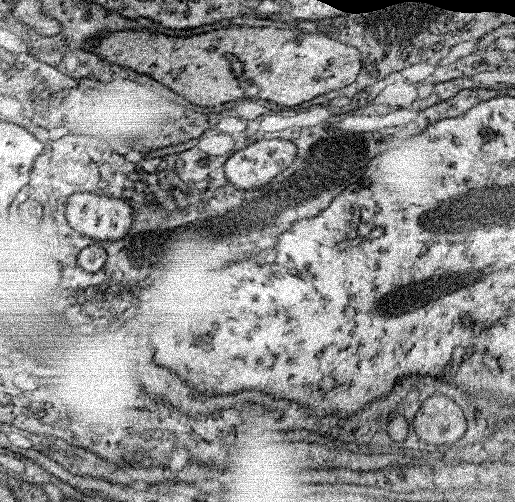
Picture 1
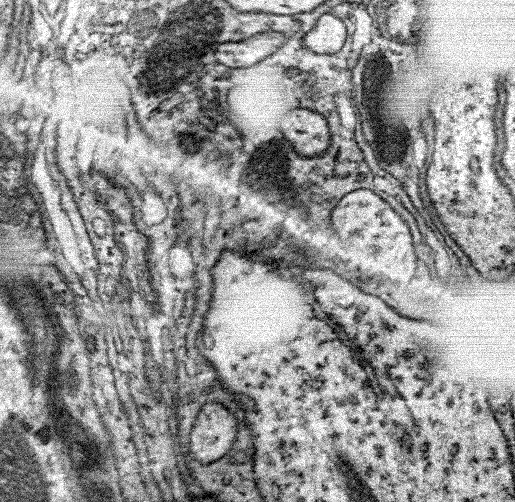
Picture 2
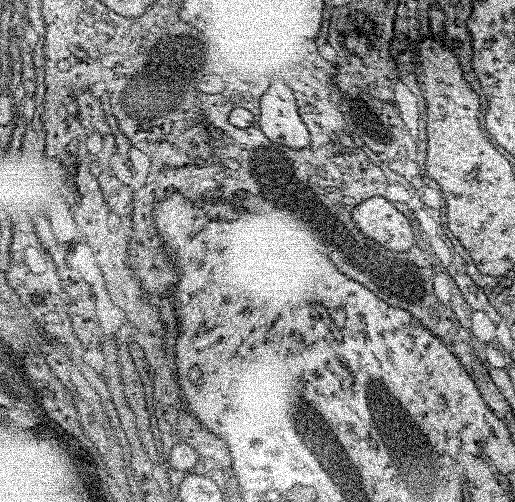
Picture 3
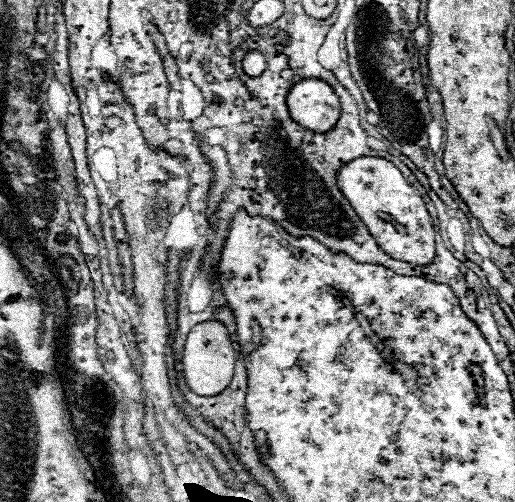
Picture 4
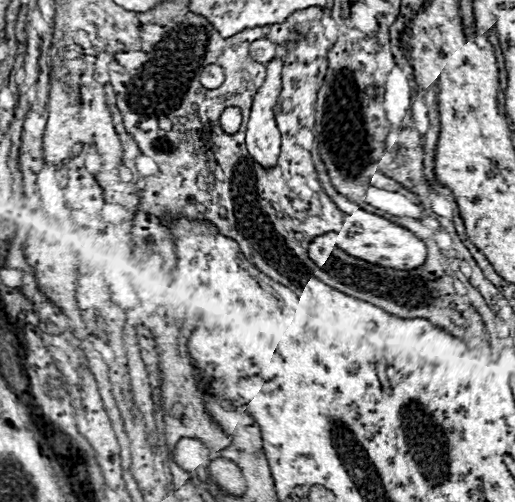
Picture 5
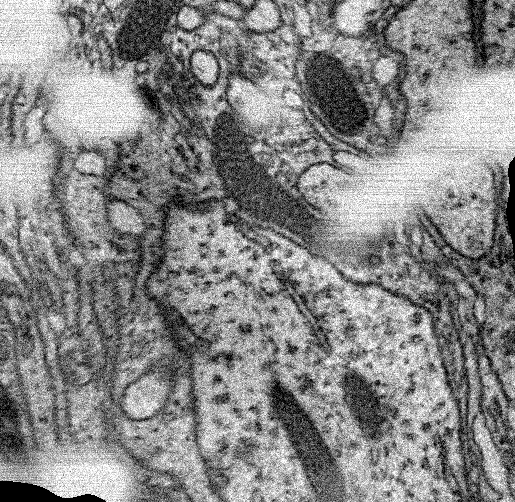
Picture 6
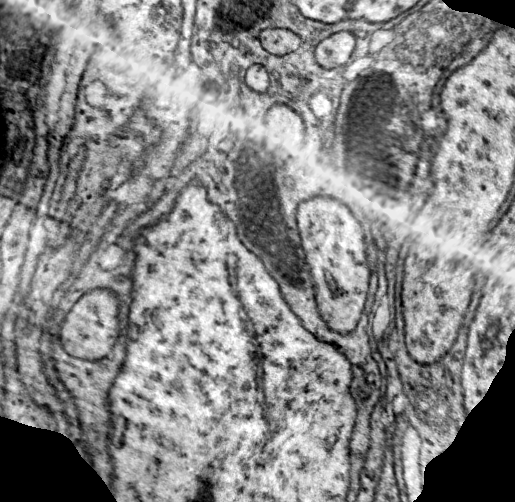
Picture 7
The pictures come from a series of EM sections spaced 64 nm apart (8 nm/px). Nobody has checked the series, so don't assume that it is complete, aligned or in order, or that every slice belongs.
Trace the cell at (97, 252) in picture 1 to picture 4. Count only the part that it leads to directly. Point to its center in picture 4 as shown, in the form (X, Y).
(254, 64)

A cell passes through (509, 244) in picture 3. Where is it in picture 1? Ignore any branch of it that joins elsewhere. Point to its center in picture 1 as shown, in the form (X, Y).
(281, 64)

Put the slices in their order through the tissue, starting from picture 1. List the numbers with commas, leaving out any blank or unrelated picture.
1, 3, 5, 6, 2, 7, 4

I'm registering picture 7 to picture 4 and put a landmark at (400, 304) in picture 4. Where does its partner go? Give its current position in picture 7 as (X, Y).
(298, 359)

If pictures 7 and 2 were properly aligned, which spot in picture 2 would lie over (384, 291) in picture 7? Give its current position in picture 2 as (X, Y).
(427, 234)

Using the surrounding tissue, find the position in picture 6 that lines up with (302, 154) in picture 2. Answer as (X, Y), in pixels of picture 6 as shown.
(253, 134)

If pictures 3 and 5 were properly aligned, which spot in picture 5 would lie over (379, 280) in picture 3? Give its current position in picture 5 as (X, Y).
(394, 296)

